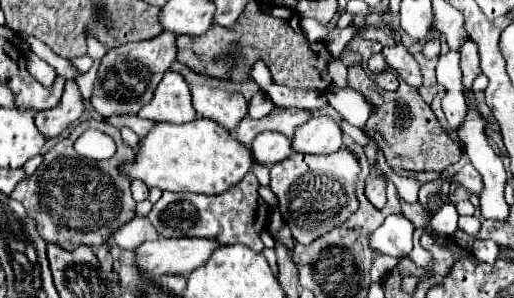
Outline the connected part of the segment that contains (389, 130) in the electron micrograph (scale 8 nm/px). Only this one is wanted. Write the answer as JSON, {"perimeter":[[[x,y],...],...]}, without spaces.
{"perimeter":[[[355,64],[354,67],[348,69],[348,85],[352,85],[354,89],[362,89],[362,95],[374,103],[374,113],[370,115],[370,119],[364,127],[364,133],[370,137],[370,143],[366,145],[364,153],[368,155],[368,159],[374,167],[374,171],[366,183],[366,197],[370,199],[370,203],[374,207],[384,207],[384,203],[386,203],[386,185],[384,185],[386,177],[380,175],[380,171],[376,169],[376,147],[382,149],[390,167],[402,167],[408,171],[432,169],[432,171],[442,173],[448,165],[456,163],[462,155],[458,141],[454,141],[452,135],[442,129],[442,125],[434,117],[430,105],[424,103],[420,93],[416,89],[408,87],[400,76],[398,79],[400,84],[396,91],[384,91],[364,73],[360,64]]]}

